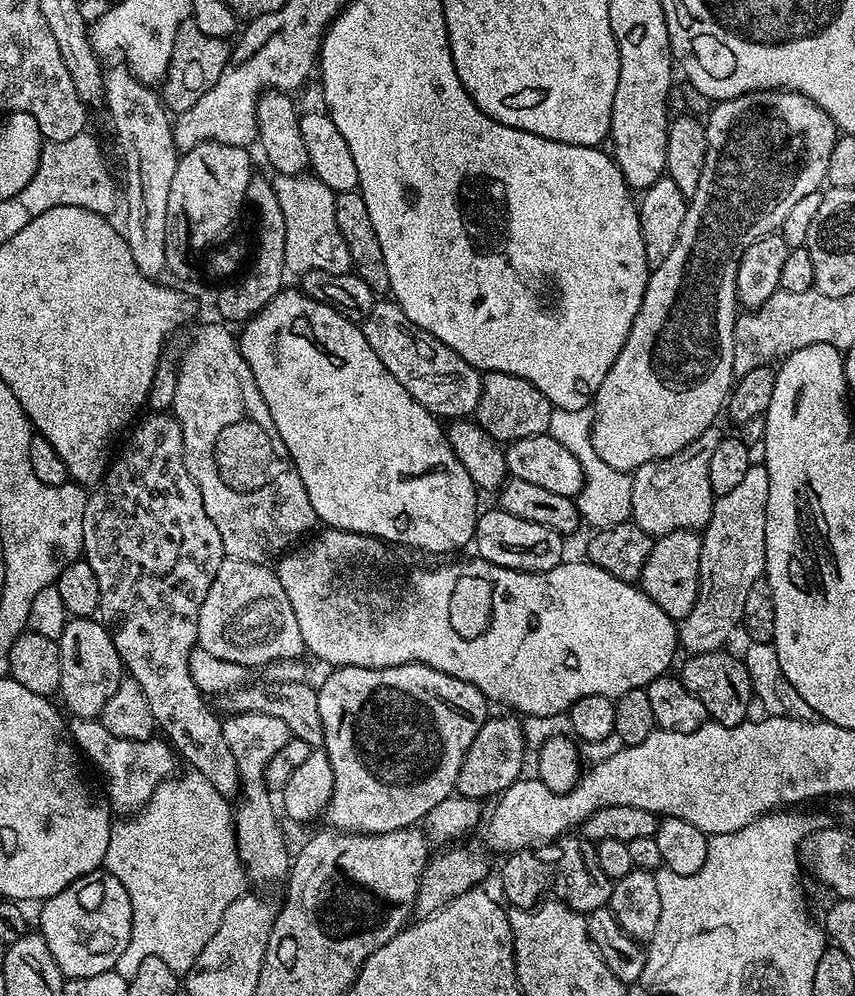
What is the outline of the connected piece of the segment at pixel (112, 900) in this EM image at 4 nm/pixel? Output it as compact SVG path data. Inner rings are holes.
M107 870L88 872L80 876L66 890L43 901L38 931L46 938L50 954L65 978L94 978L94 974L111 972L116 967L126 942L130 942L132 911L126 886Z

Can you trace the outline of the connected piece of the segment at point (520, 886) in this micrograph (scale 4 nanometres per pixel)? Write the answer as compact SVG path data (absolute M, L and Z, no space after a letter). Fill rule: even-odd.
M561 839L547 849L548 860L536 856L535 851L513 852L500 868L500 888L504 891L503 899L509 900L512 908L534 908L541 903L542 897L553 888L555 899L568 904L576 912L585 914L607 905L612 896L613 881L606 878L602 866L598 866L598 854L593 841Z

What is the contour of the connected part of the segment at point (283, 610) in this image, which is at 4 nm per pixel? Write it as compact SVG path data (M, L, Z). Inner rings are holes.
M231 558L224 559L222 566L218 566L218 574L214 574L210 582L206 602L202 602L202 610L198 614L196 639L198 647L206 650L206 654L214 654L214 658L226 658L226 662L244 664L250 670L256 670L259 664L267 666L282 660L300 660L306 652L302 630L298 630L298 618L294 618L294 606L290 606L290 598L286 590L282 590L282 582L275 571L268 564Z

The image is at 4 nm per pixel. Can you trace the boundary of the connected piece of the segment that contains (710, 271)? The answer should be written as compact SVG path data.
M761 90L759 92L747 92L741 96L735 96L729 100L721 100L715 105L716 108L709 114L704 124L706 130L706 166L702 170L702 178L698 181L698 190L688 200L688 209L684 215L684 221L680 231L676 233L674 250L666 254L662 266L651 269L646 294L642 298L642 306L634 318L634 326L618 354L614 358L614 366L602 378L602 386L598 386L594 399L591 401L592 410L592 441L594 450L606 466L614 466L614 470L622 470L629 474L636 471L646 462L661 460L667 456L673 456L681 452L698 434L702 434L707 428L717 423L716 415L725 411L728 403L728 394L732 390L734 377L734 326L738 315L738 301L736 298L736 275L740 259L745 250L755 240L761 240L763 236L773 235L779 229L780 224L790 214L790 209L796 205L806 194L814 194L821 191L826 181L826 166L830 164L830 150L834 150L834 142L838 138L838 129L822 109L810 98L806 98L800 92L787 90Z

